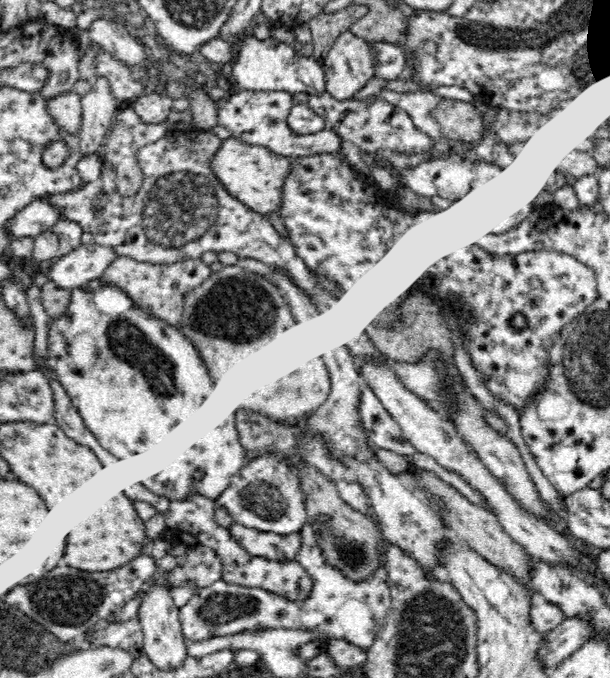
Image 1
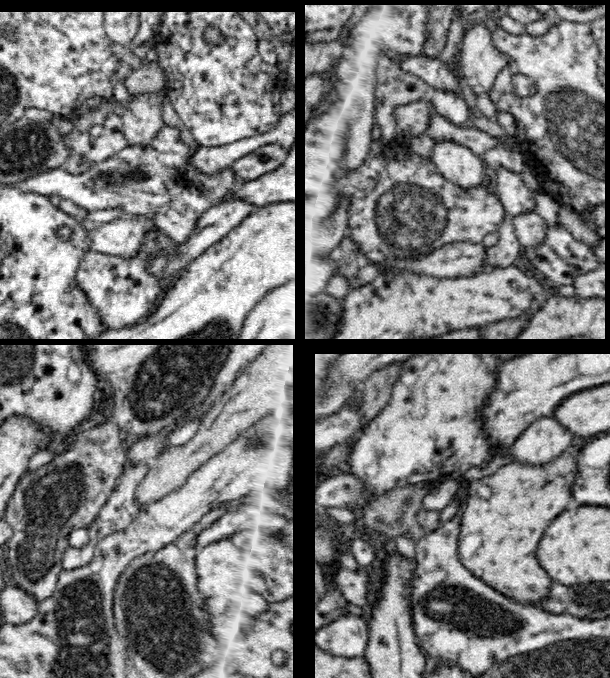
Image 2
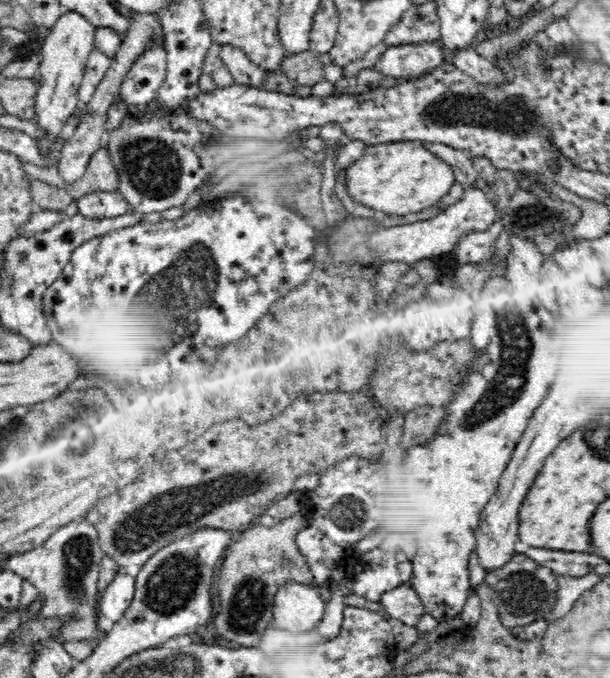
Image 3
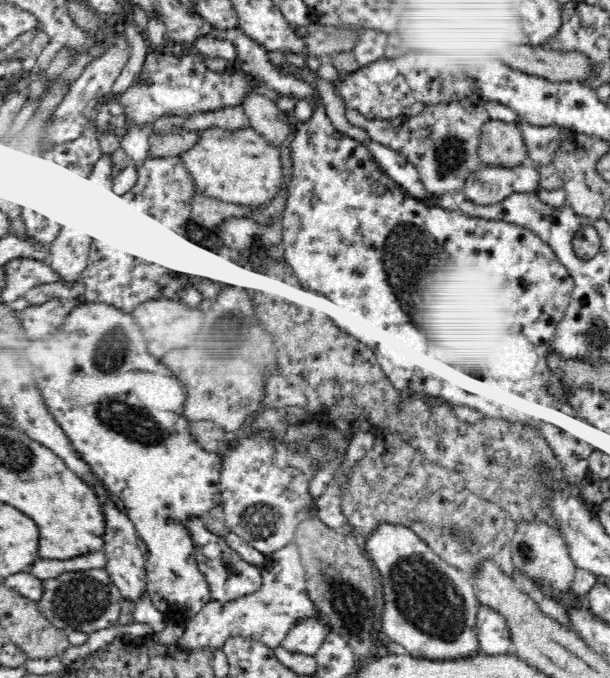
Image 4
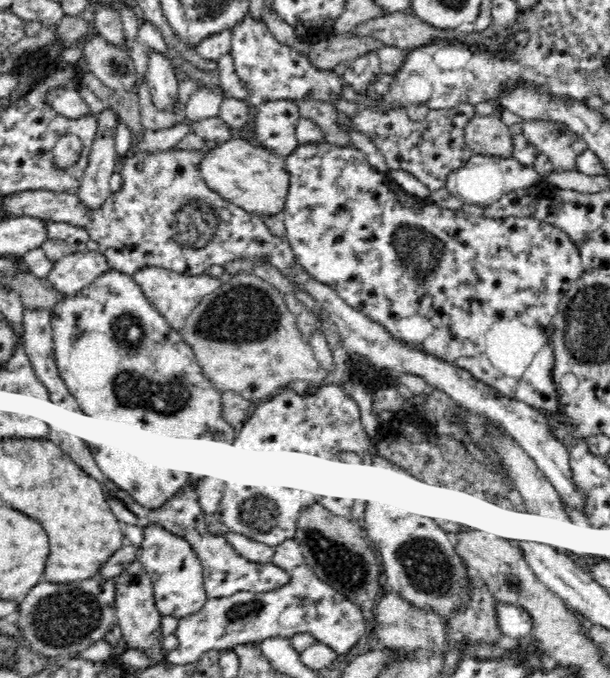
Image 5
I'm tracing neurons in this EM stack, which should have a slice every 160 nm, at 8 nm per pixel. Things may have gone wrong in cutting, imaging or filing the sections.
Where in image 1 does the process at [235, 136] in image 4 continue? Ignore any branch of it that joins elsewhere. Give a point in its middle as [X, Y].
[254, 176]

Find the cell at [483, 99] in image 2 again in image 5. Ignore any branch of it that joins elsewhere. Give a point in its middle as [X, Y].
[94, 187]

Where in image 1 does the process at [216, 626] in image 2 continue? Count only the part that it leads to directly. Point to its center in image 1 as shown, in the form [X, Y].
[337, 610]

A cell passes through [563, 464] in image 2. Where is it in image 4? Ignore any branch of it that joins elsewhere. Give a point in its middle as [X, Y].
[0, 461]

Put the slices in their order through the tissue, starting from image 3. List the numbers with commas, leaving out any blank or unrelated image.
3, 4, 5, 1, 2

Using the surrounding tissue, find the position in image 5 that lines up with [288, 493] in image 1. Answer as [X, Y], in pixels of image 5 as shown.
[279, 500]

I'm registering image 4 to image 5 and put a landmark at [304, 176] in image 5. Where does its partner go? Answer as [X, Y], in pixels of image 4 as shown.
[309, 171]

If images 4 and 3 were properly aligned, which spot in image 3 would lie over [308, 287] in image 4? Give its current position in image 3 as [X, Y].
[295, 294]

